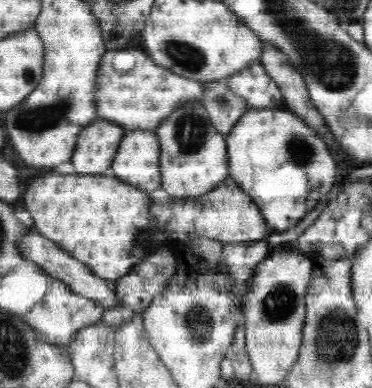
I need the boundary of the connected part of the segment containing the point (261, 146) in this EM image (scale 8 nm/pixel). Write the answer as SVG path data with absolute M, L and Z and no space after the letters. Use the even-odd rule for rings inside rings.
M285 107L249 108L226 137L229 177L251 196L252 202L261 210L270 232L280 233L292 228L300 216L304 216L306 210L314 206L312 202L320 202L336 184L336 156L313 128ZM280 162L305 164L308 192L304 202L300 202L300 198L278 198L270 192L276 190L276 166Z

